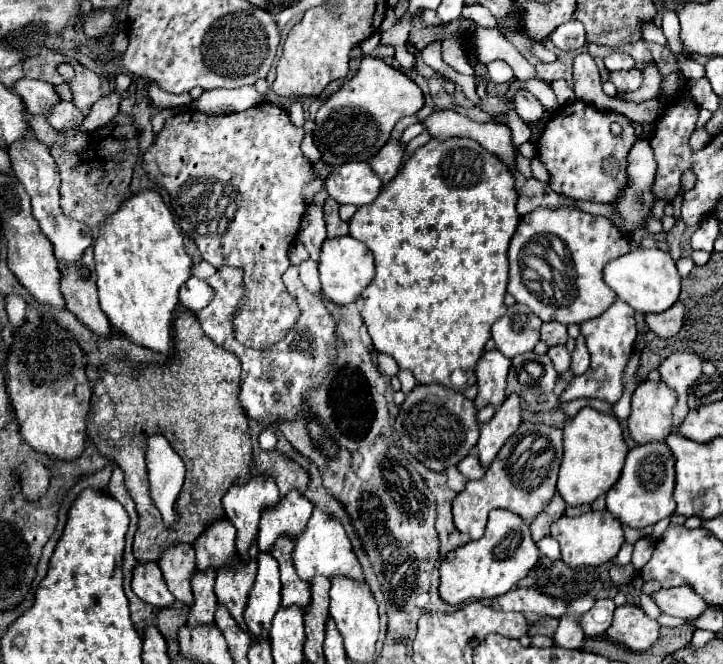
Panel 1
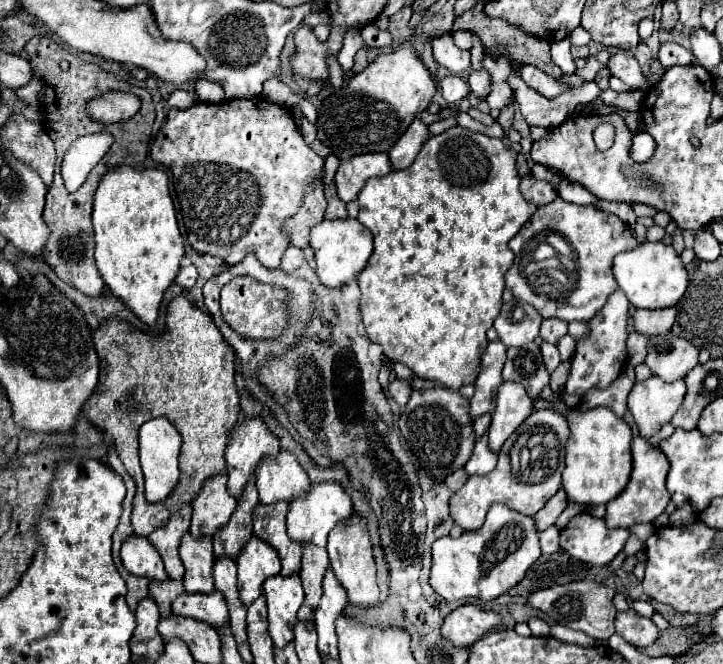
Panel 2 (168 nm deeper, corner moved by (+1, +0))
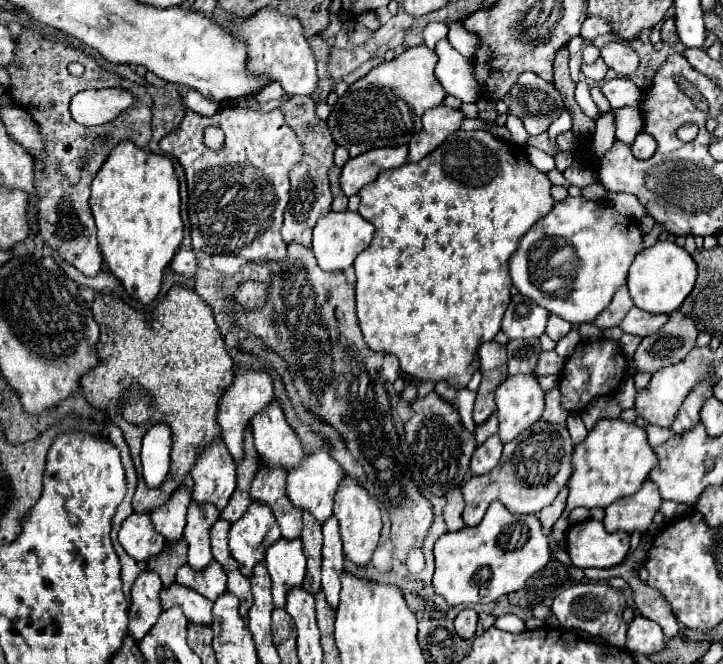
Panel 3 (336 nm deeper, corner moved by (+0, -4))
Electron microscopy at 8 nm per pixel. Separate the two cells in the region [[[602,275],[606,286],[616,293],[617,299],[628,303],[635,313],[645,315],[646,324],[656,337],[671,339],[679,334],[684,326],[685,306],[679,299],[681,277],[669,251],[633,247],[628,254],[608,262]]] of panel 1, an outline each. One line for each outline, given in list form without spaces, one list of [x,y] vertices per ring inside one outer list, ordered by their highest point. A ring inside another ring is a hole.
[[[633,247],[628,254],[608,262],[602,275],[606,286],[616,293],[617,299],[628,303],[635,313],[644,315],[664,313],[679,299],[681,277],[669,251]]]
[[[678,299],[673,306],[664,313],[645,315],[646,324],[649,330],[655,332],[660,339],[671,339],[679,334],[685,320],[685,306]]]

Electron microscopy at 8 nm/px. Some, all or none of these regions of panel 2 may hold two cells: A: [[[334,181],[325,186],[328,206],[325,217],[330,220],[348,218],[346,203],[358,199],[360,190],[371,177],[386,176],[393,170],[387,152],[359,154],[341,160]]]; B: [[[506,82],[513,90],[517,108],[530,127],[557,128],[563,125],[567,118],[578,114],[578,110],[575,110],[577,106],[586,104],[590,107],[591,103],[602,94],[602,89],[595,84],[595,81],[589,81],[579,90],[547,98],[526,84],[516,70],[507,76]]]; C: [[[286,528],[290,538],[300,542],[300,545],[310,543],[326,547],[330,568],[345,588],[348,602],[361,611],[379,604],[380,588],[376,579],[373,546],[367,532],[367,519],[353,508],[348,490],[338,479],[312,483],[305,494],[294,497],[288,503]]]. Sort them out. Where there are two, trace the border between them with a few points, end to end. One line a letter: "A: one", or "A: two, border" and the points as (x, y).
A: two, border (334, 181), (336, 194), (345, 203)
B: one
C: two, border (353, 508), (328, 532), (326, 547)

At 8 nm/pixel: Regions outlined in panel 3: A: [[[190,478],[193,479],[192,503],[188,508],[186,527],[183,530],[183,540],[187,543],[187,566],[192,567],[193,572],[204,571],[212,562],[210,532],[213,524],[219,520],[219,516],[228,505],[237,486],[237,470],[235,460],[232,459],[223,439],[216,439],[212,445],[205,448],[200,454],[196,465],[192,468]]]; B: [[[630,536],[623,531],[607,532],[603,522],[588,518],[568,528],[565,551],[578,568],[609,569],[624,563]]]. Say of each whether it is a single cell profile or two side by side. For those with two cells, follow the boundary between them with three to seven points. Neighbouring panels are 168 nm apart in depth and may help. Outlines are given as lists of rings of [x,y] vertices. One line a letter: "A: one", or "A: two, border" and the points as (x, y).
A: two, border (193, 501), (195, 500), (201, 504), (210, 503), (220, 513)
B: one

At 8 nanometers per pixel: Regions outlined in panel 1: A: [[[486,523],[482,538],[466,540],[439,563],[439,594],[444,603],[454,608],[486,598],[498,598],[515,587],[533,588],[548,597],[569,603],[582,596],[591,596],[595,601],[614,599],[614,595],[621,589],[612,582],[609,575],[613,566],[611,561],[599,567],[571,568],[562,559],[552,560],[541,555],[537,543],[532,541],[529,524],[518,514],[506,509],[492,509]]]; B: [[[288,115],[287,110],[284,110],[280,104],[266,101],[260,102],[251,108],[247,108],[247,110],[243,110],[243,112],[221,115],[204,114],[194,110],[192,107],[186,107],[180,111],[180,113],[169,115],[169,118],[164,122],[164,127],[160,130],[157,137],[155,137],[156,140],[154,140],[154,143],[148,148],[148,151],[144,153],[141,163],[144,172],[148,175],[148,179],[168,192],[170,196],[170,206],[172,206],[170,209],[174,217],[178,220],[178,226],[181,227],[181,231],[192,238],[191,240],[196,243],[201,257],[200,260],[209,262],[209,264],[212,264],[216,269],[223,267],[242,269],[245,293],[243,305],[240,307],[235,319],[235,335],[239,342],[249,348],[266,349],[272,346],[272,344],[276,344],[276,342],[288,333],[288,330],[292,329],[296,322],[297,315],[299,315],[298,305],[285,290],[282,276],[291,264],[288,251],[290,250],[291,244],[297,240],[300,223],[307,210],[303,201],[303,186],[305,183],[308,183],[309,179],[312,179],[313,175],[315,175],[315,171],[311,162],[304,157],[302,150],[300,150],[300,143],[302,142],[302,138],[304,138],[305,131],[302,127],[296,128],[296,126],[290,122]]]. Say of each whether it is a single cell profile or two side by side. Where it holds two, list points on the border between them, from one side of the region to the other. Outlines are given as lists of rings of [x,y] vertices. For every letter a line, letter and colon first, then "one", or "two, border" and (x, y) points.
A: two, border (541, 555), (528, 571), (517, 586)
B: one

